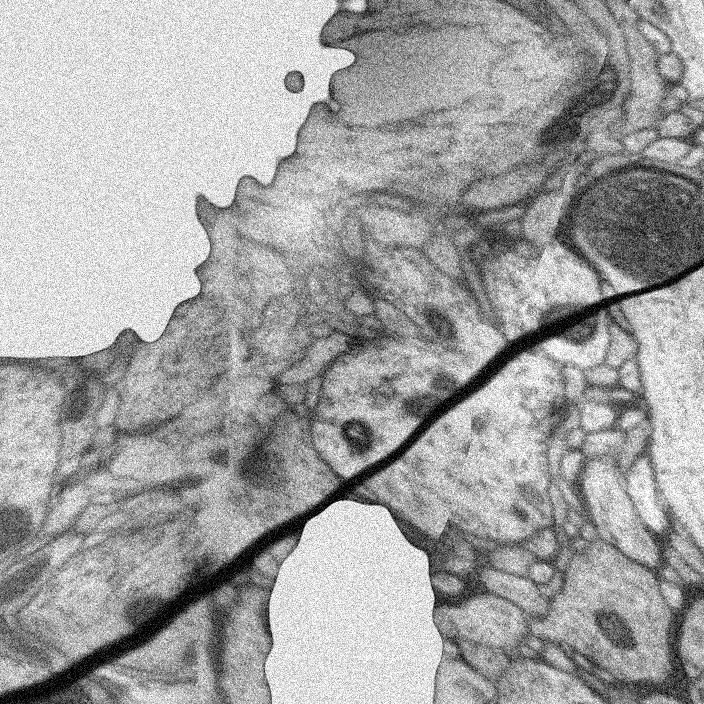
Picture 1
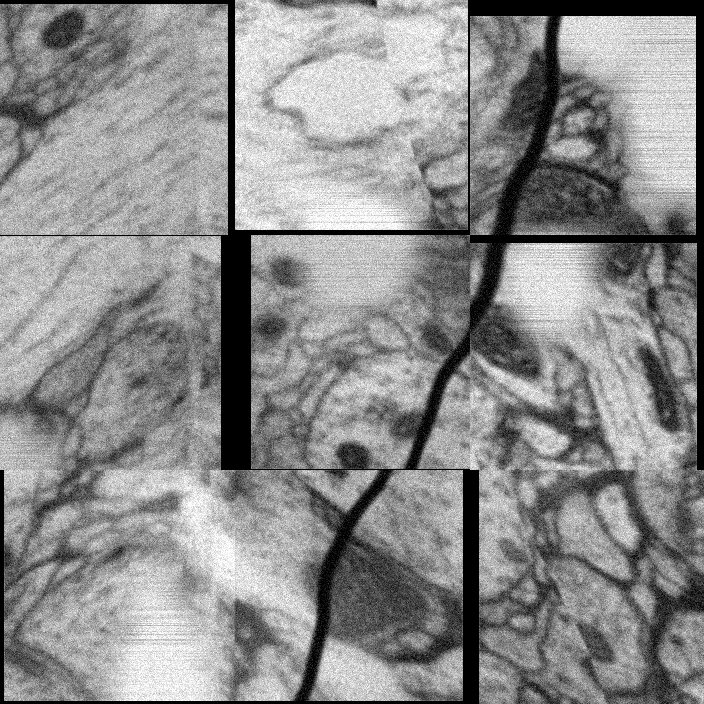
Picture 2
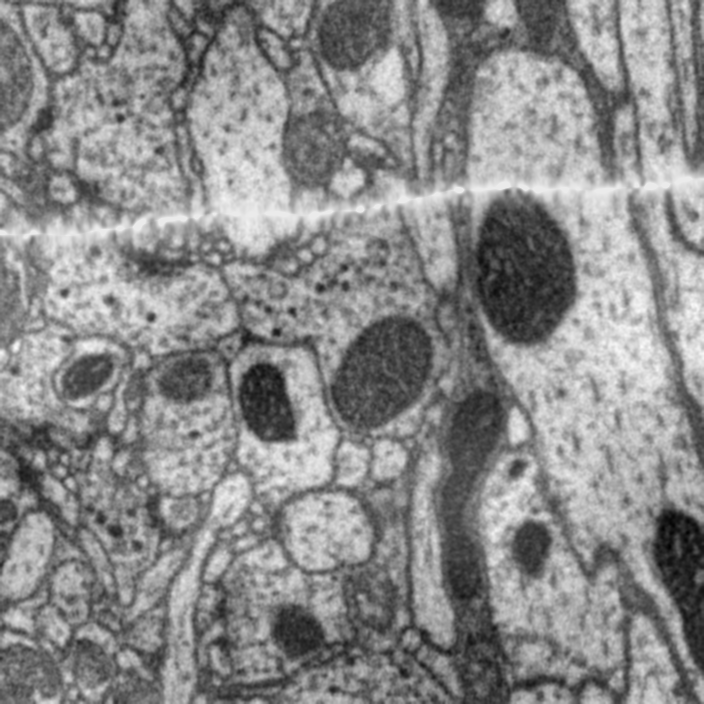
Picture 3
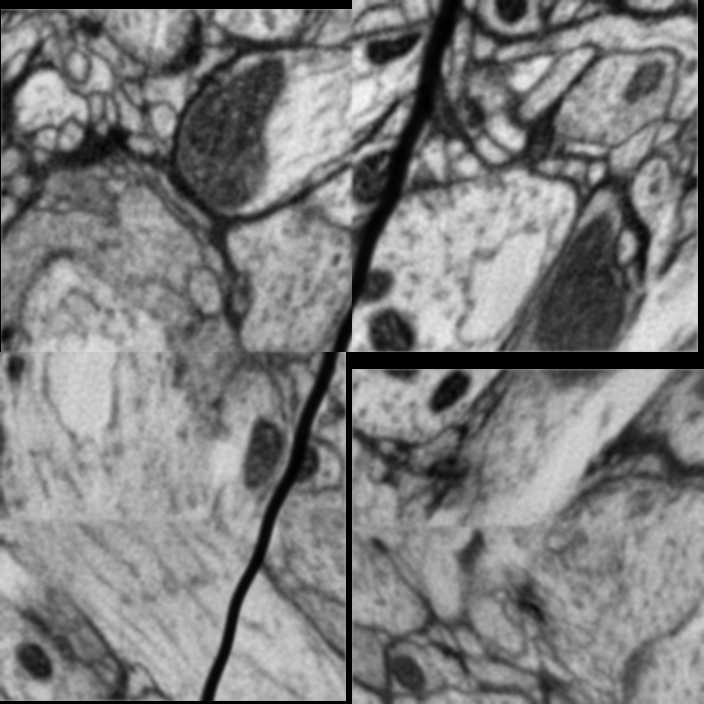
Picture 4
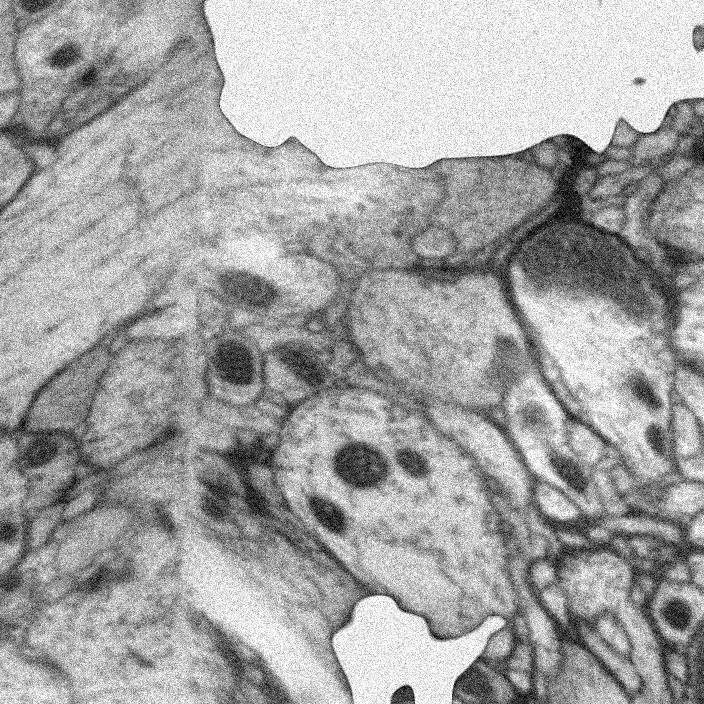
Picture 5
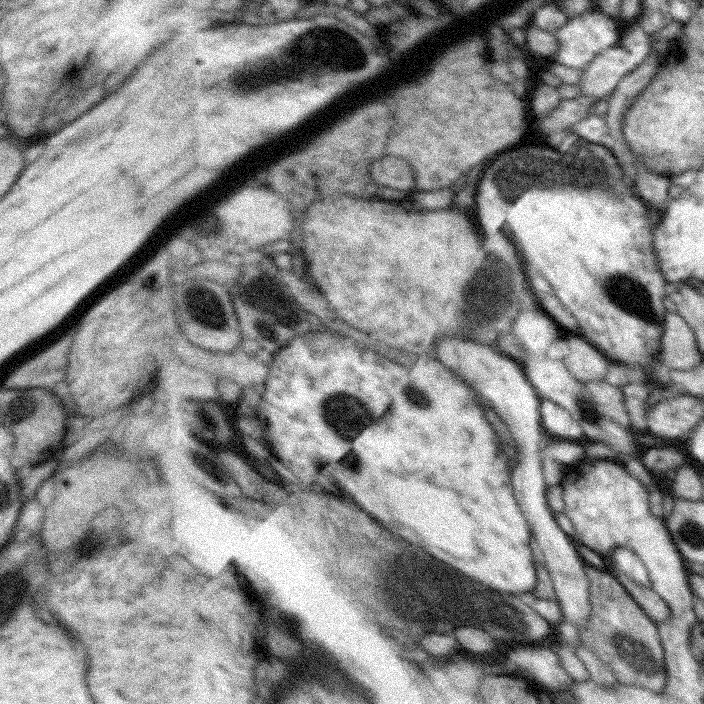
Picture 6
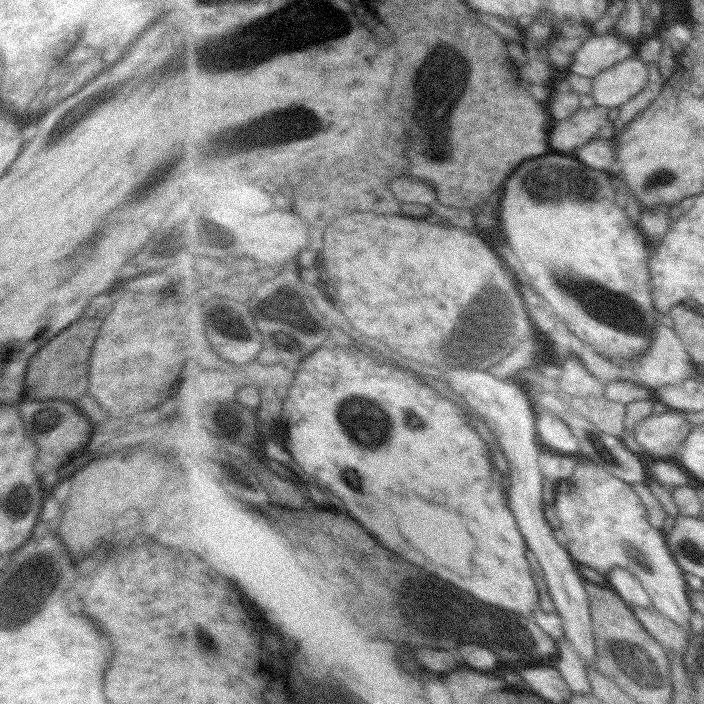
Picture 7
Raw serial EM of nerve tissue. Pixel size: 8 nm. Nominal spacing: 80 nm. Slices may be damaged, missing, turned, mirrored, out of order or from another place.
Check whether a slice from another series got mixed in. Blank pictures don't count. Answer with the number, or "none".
3

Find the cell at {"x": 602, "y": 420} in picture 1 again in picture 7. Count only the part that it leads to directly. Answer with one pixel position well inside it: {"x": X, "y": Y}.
{"x": 558, "y": 436}

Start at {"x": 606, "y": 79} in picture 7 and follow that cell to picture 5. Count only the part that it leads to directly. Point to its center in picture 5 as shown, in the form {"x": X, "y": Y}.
{"x": 655, "y": 143}

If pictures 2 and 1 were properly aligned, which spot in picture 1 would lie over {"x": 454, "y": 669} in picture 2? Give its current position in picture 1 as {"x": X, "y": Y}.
{"x": 491, "y": 620}

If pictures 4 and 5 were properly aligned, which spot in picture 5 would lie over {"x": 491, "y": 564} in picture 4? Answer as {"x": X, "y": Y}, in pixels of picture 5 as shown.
{"x": 144, "y": 539}

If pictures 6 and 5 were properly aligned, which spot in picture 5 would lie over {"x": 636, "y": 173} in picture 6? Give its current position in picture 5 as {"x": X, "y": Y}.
{"x": 647, "y": 263}

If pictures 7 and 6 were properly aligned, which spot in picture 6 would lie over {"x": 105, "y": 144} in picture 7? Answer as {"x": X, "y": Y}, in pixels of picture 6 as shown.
{"x": 111, "y": 173}

